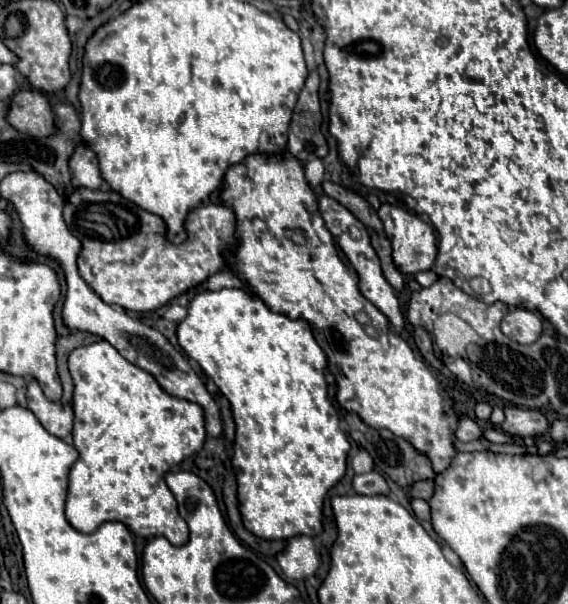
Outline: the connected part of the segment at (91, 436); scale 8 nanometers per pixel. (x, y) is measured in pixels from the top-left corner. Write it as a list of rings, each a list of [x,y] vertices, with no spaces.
[[[107,341],[73,349],[69,355],[69,371],[75,383],[73,443],[79,451],[79,461],[69,473],[69,495],[65,504],[67,521],[81,533],[93,533],[107,521],[119,521],[139,537],[163,535],[173,545],[183,545],[189,539],[189,529],[177,513],[177,501],[165,483],[165,473],[169,465],[181,463],[203,447],[203,409],[197,403],[165,393],[153,375],[129,363]]]

